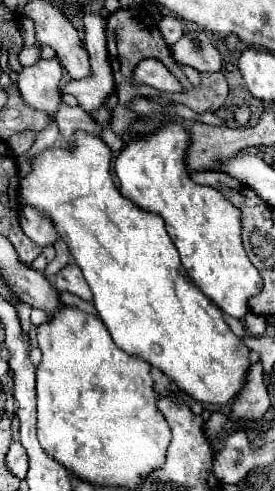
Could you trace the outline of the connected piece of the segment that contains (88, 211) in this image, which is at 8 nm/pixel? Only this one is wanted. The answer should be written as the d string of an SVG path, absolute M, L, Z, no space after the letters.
M87 133L75 135L75 149L47 149L33 159L33 171L21 179L19 199L51 215L57 233L69 245L75 263L81 267L91 291L99 319L109 329L113 341L129 355L147 361L163 371L179 391L201 403L227 405L231 403L249 371L249 349L223 321L221 309L193 285L179 261L177 247L165 231L159 215L141 211L125 199L113 185L109 175L111 151L103 139Z

